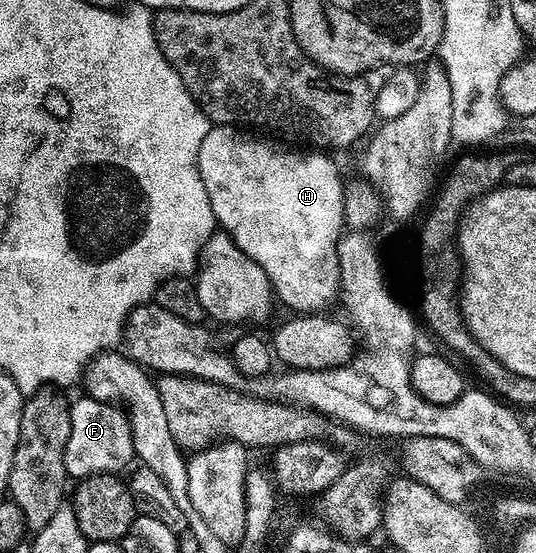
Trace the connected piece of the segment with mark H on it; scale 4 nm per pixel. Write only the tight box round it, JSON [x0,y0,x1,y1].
[198,124,345,314]

